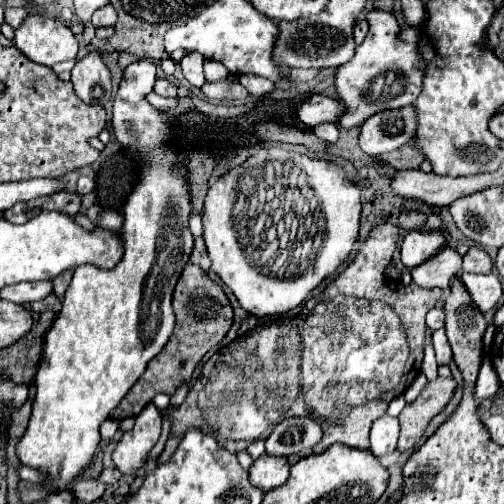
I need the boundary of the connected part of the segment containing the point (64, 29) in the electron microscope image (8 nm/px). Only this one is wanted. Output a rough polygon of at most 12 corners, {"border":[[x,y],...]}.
{"border":[[29,14],[15,46],[33,62],[53,66],[77,56],[71,28]]}

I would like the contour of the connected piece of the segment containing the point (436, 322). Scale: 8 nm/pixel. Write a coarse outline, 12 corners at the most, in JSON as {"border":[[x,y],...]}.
{"border":[[433,308],[427,314],[427,326],[439,330],[445,324],[443,308]]}

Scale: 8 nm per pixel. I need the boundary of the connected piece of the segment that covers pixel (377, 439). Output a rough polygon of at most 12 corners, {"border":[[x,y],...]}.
{"border":[[381,416],[371,426],[371,452],[389,454],[397,448],[399,420]]}

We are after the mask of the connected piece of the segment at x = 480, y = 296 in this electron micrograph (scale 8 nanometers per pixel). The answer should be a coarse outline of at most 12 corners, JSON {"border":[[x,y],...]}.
{"border":[[467,274],[459,280],[481,312],[501,298],[495,274]]}

